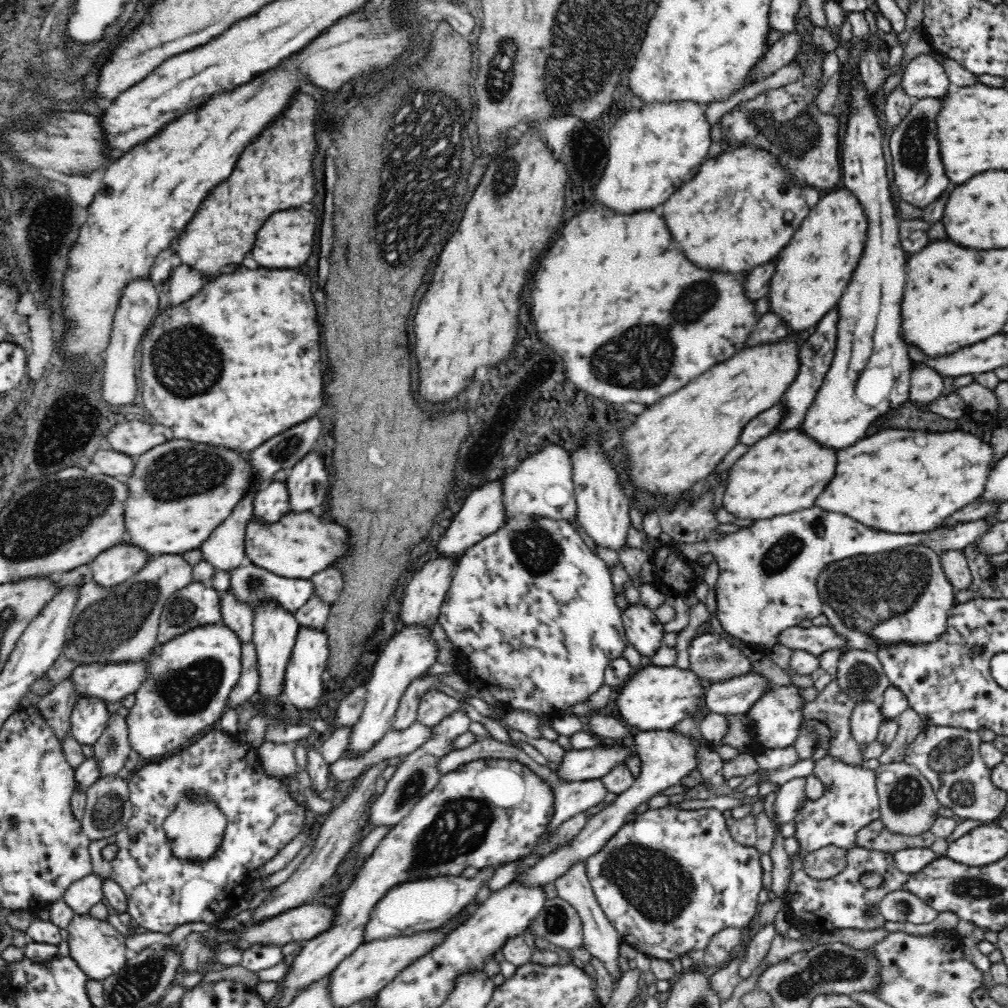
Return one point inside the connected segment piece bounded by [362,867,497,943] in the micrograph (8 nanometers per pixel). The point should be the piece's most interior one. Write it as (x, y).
(409, 908)

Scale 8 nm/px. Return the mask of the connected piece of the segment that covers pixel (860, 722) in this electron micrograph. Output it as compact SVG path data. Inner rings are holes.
M880 702L860 703L851 716L851 732L858 745L867 746L877 740L878 732L886 719L881 712Z

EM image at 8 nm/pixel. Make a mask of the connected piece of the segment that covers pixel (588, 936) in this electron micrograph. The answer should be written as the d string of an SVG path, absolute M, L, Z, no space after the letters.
M585 863L572 865L570 870L559 879L556 879L554 883L558 892L557 896L570 903L578 911L578 916L582 921L583 948L588 950L592 957L597 958L603 963L612 978L612 982L618 984L624 972L618 961L620 957L619 946L622 940L595 897L593 888L586 876Z

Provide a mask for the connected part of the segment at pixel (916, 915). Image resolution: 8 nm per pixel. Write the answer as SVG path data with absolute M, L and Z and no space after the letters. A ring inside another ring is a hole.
M902 890L889 892L879 902L879 911L890 922L928 924L938 918L938 912L916 895Z

